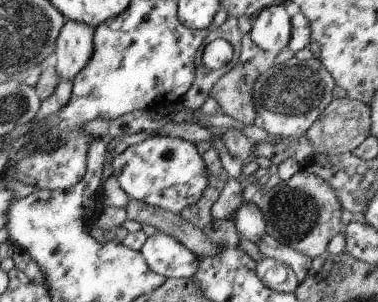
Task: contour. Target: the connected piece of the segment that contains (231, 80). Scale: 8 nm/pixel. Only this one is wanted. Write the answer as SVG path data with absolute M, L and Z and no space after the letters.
M250 60L232 62L210 88L209 96L217 102L218 112L230 115L244 126L252 124L252 87L258 75Z

